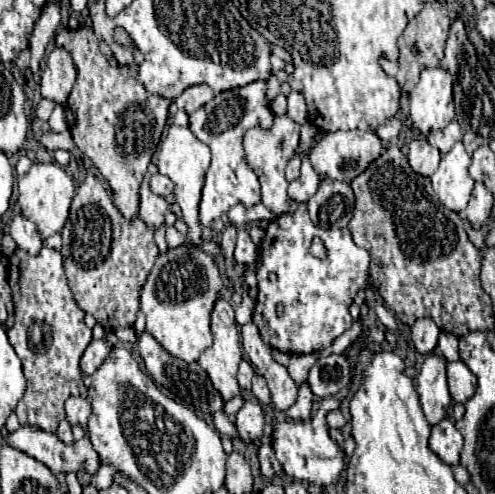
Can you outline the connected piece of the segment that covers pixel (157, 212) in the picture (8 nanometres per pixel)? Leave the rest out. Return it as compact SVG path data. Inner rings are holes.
M150 163L148 171L146 171L146 175L144 175L142 187L140 187L140 219L142 219L148 227L152 227L152 229L156 229L158 225L164 223L164 215L166 215L166 211L168 211L166 199L160 197L160 195L156 195L156 193L152 193L152 191L150 191L150 185L148 185L150 175L156 173L156 171L158 171L158 169L156 169L156 163Z

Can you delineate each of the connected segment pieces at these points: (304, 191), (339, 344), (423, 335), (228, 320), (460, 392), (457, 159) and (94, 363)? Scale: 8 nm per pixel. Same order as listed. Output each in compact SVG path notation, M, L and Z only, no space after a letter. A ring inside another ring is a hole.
M310 149L302 157L302 175L296 181L292 181L290 187L288 187L288 195L296 203L308 203L308 199L316 193L316 189L320 185L318 173L312 169L308 155L310 155Z
M360 319L353 322L350 329L345 331L340 337L338 337L331 346L333 353L341 354L345 349L351 345L361 334L363 329L362 321ZM337 341L337 342L336 342Z
M428 317L418 319L412 325L412 341L414 341L418 353L424 353L424 355L432 353L436 349L436 345L438 345L438 335L440 335L440 329Z
M222 297L216 301L214 311L212 311L212 333L214 333L214 343L210 349L206 349L200 355L198 363L208 373L212 385L218 389L222 399L230 401L232 397L236 397L240 393L240 387L236 383L236 371L238 371L238 365L242 361L242 349L240 349L242 345L240 345L240 327L234 321L234 309Z
M462 361L448 363L448 385L452 399L460 403L466 403L476 393L476 377Z
M458 141L450 153L442 155L440 167L430 177L434 193L452 211L466 209L470 193L474 189L474 181L468 175L468 167L470 167L470 155Z
M94 339L94 341L86 347L86 351L84 351L82 359L80 359L80 369L82 369L82 373L84 373L84 375L92 375L92 373L98 369L98 365L108 357L110 349L112 349L112 347L106 345L106 339Z

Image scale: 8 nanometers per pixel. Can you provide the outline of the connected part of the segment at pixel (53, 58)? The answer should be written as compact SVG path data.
M52 49L46 59L46 67L42 71L42 83L40 83L42 97L64 105L74 81L76 81L76 67L72 63L70 53L64 49Z

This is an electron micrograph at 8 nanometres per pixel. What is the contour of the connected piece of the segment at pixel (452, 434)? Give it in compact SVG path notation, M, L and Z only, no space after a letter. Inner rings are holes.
M442 419L438 425L432 427L432 435L428 441L430 449L450 467L456 467L460 463L460 451L462 451L462 435L454 427L452 421Z

